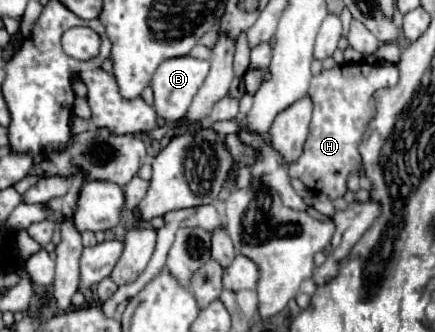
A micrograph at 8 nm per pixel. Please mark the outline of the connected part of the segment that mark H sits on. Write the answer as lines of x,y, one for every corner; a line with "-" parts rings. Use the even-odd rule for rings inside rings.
358,62
358,64
342,64
334,66
330,70
322,70
318,76
312,76
310,82
310,96
314,102
314,114
310,122
310,134
304,144
302,156
290,164
288,174
290,178
298,178
306,184
308,190
312,192
322,192
326,196
340,198
346,192
346,178
352,172
360,172
360,154
358,154
358,142
360,136
364,134
364,128
368,120
374,116
372,108
372,94
378,88
390,88
398,82
398,72
396,66
382,66
382,64
368,64
368,62

